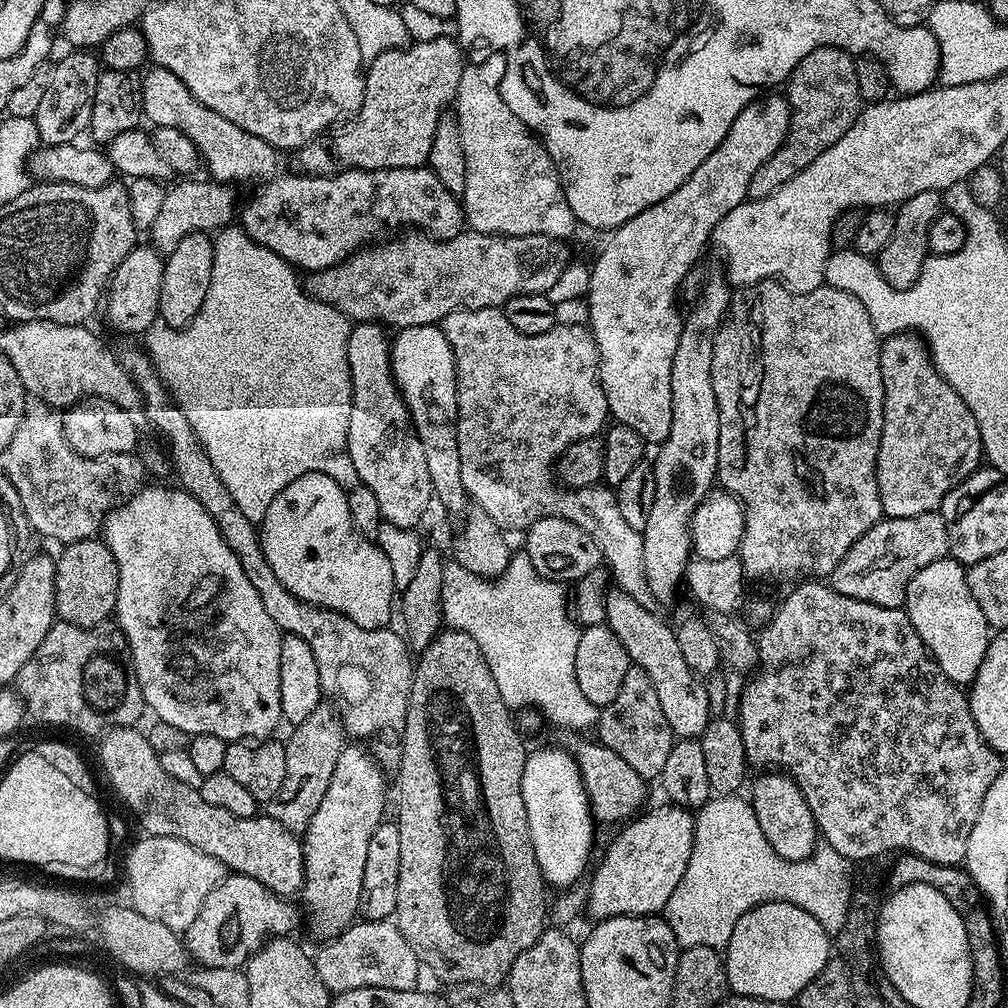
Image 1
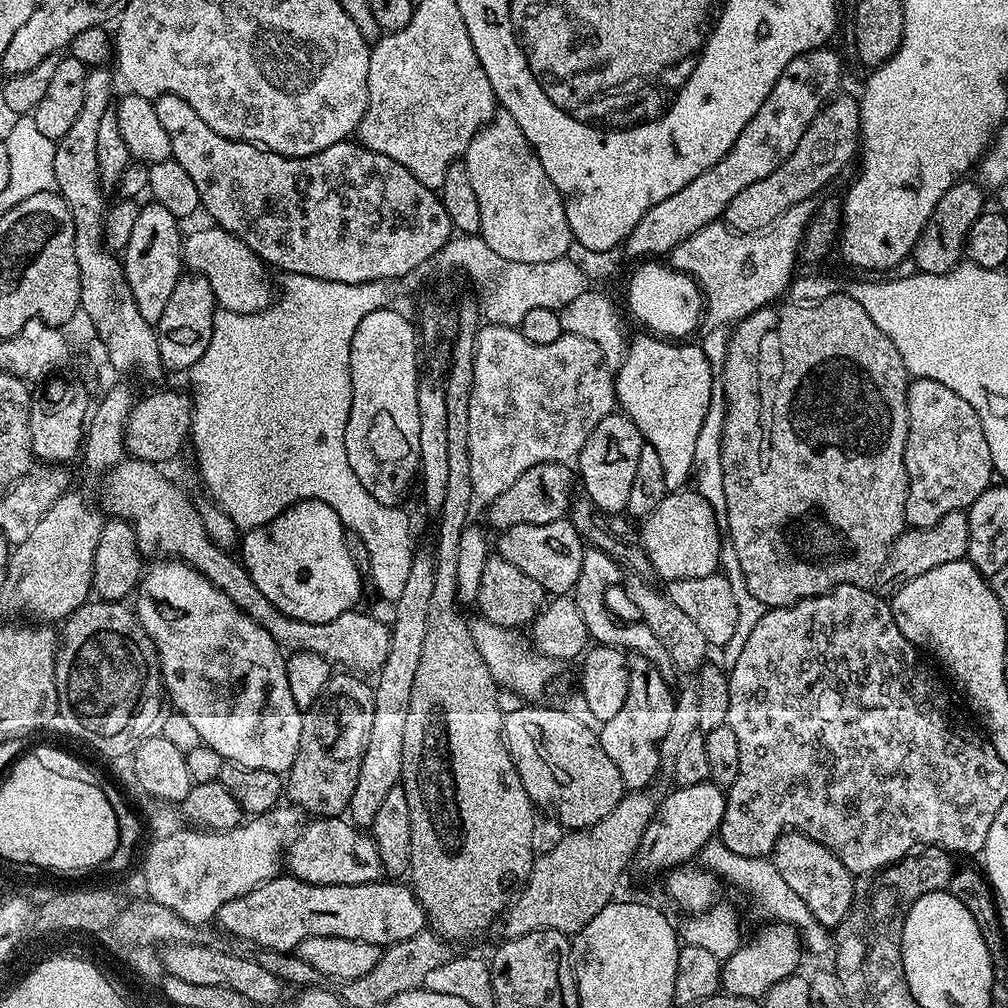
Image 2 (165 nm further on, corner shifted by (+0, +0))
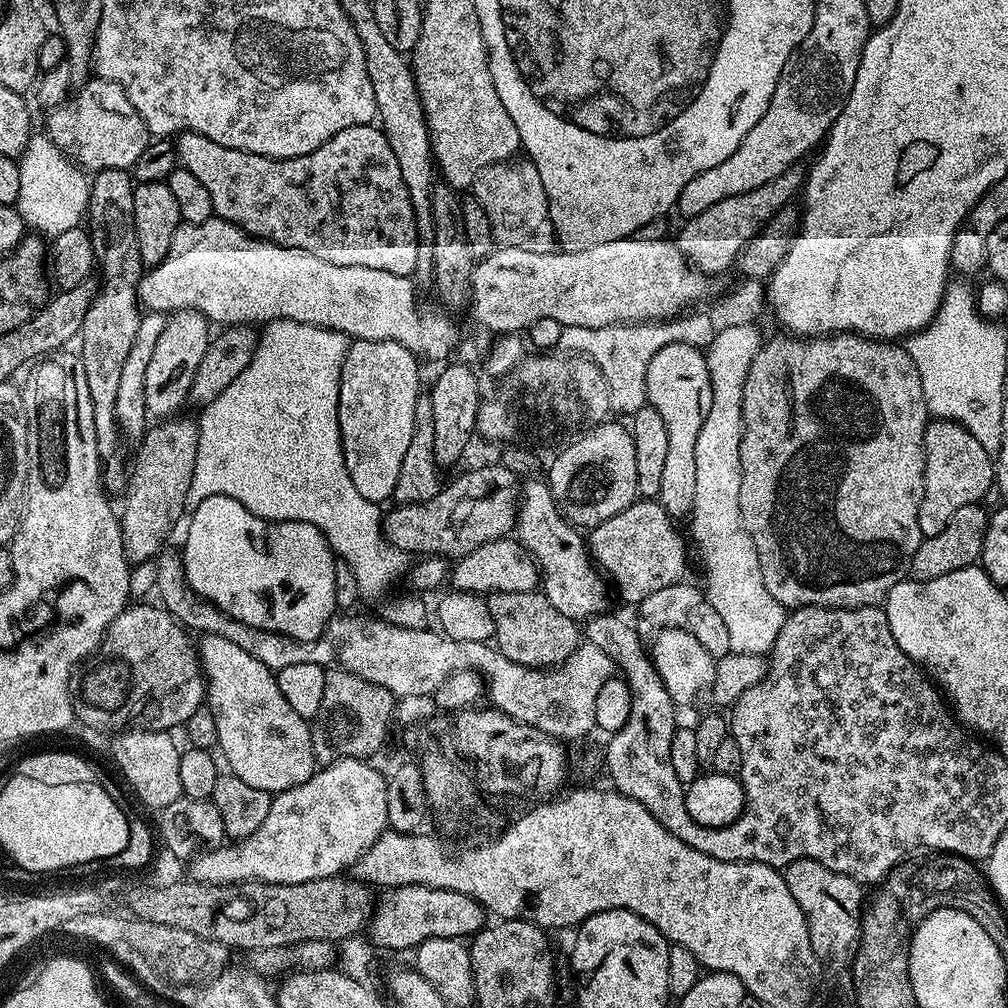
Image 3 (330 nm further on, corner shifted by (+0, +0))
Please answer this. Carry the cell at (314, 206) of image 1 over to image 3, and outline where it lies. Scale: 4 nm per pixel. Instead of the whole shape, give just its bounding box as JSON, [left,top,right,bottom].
[174,123,420,277]

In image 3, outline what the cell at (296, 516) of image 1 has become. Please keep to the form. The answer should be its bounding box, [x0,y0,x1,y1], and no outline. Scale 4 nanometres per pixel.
[182,496,338,640]

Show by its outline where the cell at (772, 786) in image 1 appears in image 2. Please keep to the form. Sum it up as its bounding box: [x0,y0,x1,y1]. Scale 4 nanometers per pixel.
[770,830,854,930]

